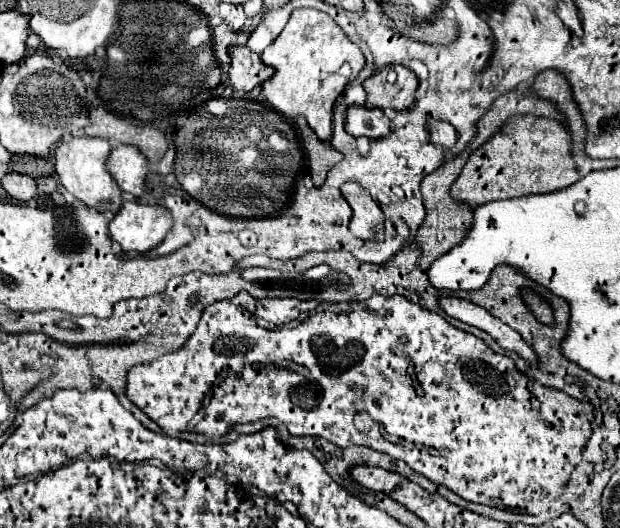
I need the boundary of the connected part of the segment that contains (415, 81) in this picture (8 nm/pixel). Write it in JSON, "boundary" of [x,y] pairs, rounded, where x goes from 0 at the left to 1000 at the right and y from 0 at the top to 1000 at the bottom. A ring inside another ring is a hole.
{"boundary":[[[637,125],[637,133],[644,140],[637,159],[624,155],[621,133],[605,136],[585,155],[585,167],[592,174],[589,205],[634,205],[640,212],[663,205],[663,197],[669,193],[669,174],[676,167],[676,148],[653,125]]]}

